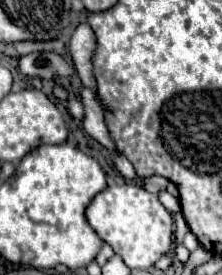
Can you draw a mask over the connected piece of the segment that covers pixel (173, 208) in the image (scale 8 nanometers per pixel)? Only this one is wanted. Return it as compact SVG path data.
M167 191L159 193L159 201L163 203L163 207L165 207L171 215L179 213L179 199L177 199L177 197L173 197L171 193L167 193Z

